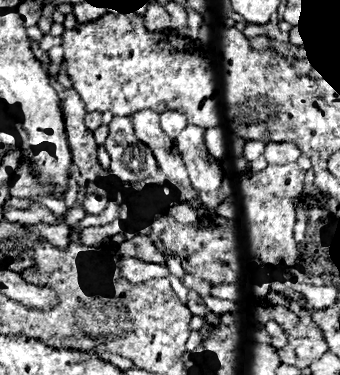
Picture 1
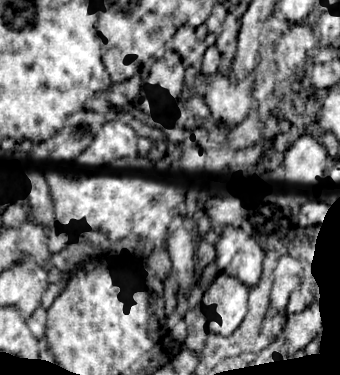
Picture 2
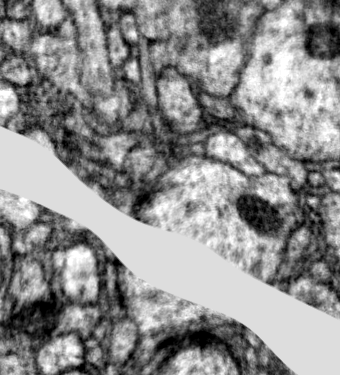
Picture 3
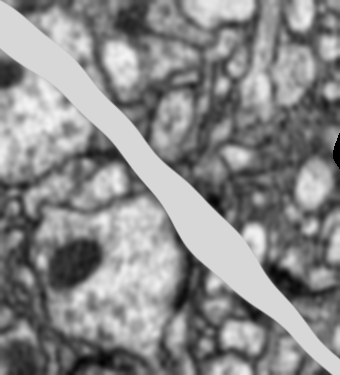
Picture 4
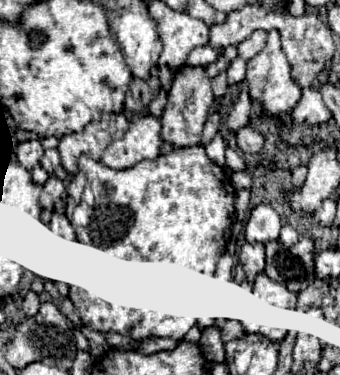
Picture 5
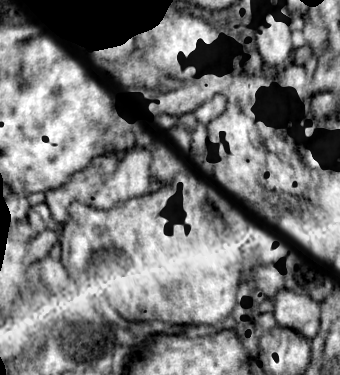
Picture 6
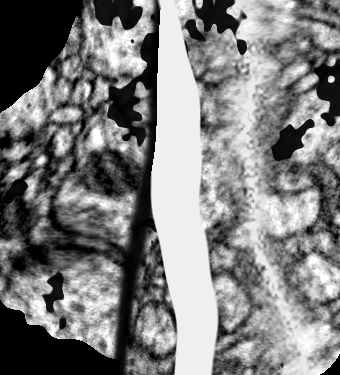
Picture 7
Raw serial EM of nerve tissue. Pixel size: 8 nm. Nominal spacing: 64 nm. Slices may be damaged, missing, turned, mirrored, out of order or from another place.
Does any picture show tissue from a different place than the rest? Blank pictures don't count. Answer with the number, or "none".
1

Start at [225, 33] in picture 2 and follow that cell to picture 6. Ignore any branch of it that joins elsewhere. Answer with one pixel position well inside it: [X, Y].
[209, 111]

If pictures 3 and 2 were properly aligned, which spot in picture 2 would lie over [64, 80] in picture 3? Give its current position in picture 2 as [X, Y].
[278, 79]

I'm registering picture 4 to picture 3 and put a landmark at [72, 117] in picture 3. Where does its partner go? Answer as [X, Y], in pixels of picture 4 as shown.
[281, 135]

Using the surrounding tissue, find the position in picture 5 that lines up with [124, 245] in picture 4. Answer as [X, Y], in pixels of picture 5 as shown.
[160, 202]

